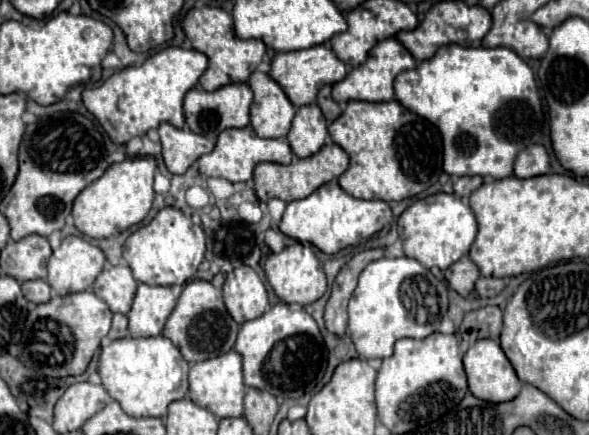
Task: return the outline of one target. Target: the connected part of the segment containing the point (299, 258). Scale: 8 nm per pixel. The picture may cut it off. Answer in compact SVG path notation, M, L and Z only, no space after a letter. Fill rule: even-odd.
M300 242L284 248L278 254L270 254L264 262L264 274L266 274L268 284L276 292L276 296L286 304L296 302L300 306L306 306L306 304L312 304L314 300L318 300L326 292L326 276L324 276L320 260L312 252L312 248L308 248Z

